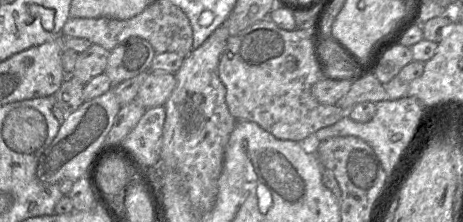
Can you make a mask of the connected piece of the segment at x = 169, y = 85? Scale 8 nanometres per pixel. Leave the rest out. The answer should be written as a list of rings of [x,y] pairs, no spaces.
[[[166,71],[149,72],[138,91],[136,100],[146,109],[164,106],[175,86],[175,74]]]

